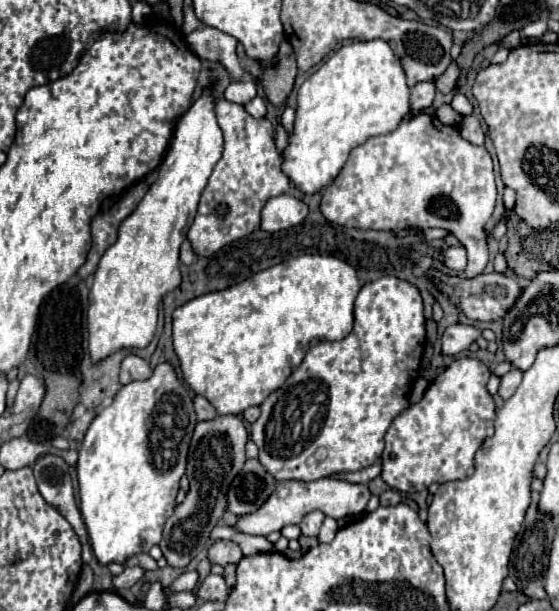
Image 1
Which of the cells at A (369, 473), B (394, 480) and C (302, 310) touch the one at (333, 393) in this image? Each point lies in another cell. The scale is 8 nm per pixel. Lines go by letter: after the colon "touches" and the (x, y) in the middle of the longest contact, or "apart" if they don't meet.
A: touches (355, 471)
B: touches (389, 427)
C: touches (318, 343)

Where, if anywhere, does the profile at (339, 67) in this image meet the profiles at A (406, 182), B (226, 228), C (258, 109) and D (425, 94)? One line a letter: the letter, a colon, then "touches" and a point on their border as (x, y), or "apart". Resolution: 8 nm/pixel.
A: touches (360, 145)
B: touches (285, 173)
C: apart
D: touches (409, 101)

